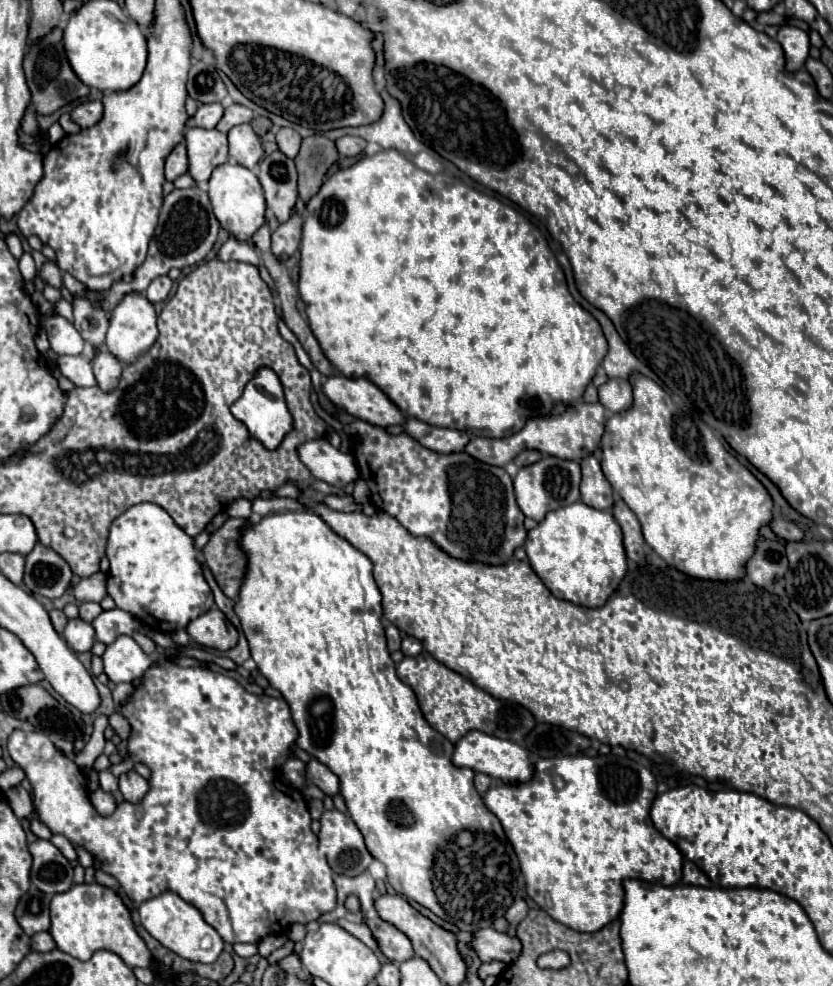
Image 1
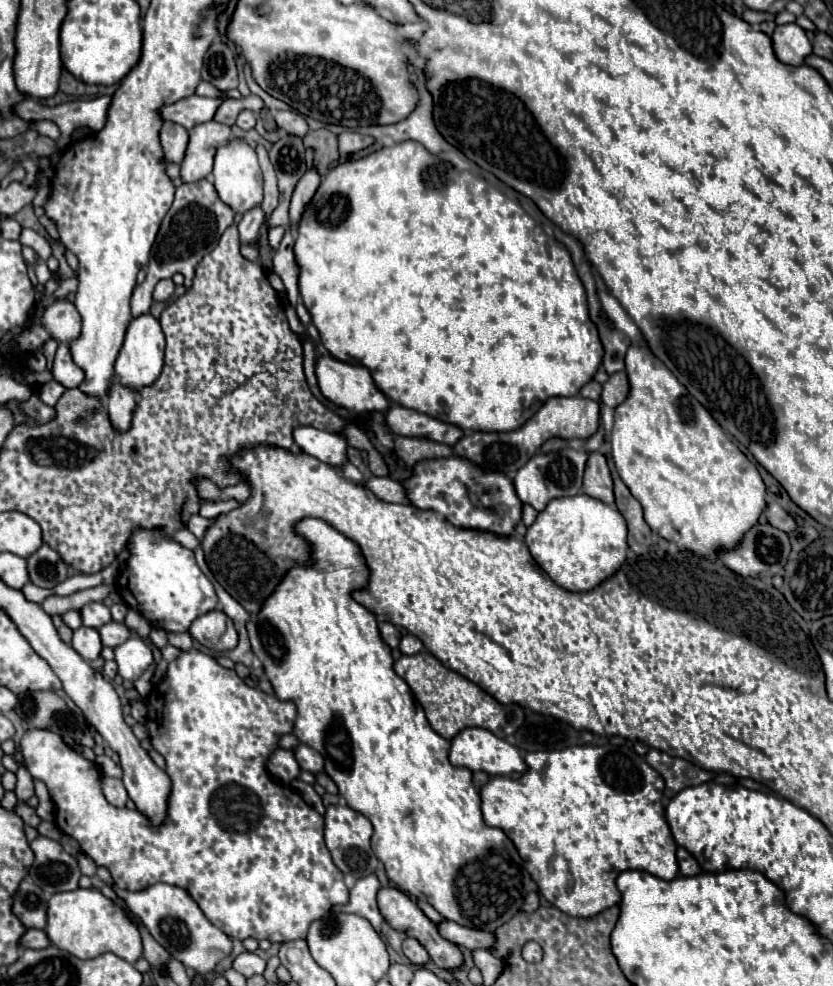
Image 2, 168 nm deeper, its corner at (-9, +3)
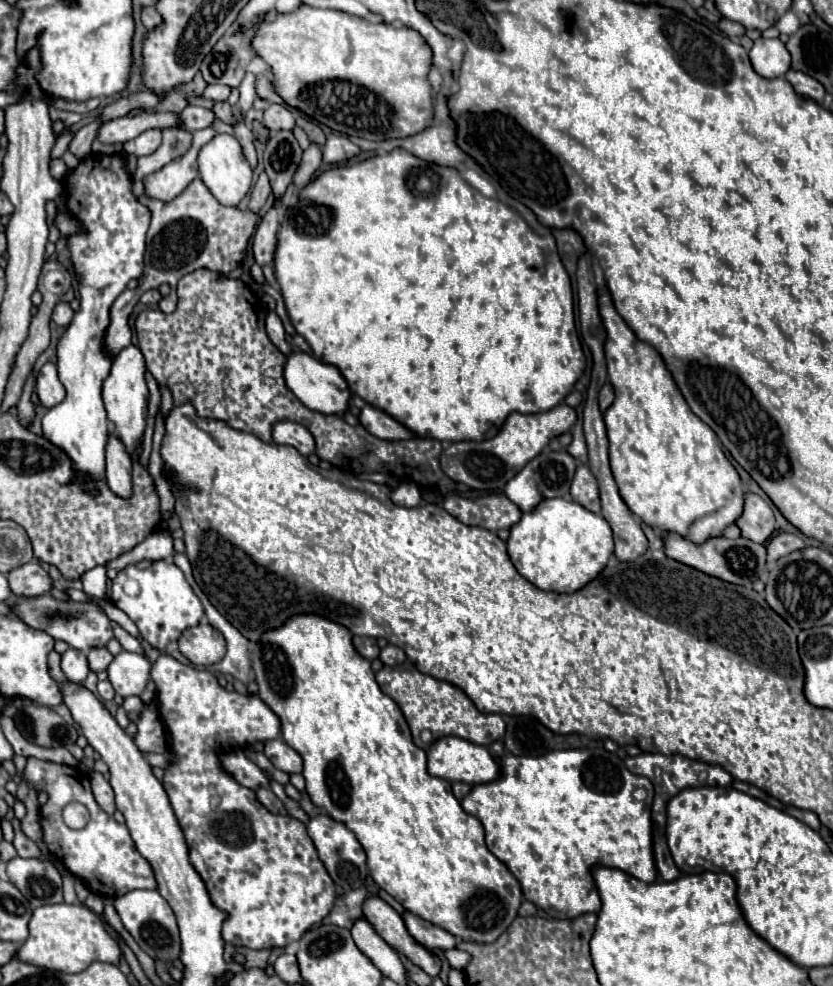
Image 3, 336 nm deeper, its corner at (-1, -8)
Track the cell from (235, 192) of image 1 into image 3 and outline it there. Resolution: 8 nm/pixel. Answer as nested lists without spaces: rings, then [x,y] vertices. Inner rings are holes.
[[[219,133],[209,143],[205,143],[199,151],[199,177],[209,187],[209,191],[223,205],[239,205],[249,187],[253,185],[253,171],[249,161],[243,155],[241,145],[233,135]]]

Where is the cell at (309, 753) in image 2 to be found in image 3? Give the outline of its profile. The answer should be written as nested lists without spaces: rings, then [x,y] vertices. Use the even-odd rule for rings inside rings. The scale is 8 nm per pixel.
[[[281,737],[265,741],[263,753],[277,769],[285,773],[301,773],[301,767],[303,767],[301,755],[297,755],[297,751],[293,751]]]

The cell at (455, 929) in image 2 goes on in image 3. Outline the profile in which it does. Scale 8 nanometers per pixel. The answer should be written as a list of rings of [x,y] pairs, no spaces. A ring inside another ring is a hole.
[[[405,913],[403,921],[405,921],[409,935],[423,947],[427,947],[427,949],[453,949],[455,947],[455,937],[451,933],[447,933],[445,929],[441,929],[413,913]]]

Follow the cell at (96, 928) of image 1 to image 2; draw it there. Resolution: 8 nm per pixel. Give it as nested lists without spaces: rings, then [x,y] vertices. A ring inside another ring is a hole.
[[[77,888],[73,892],[57,892],[49,900],[47,928],[53,946],[67,950],[77,958],[95,958],[103,952],[113,952],[119,958],[135,964],[143,956],[141,934],[127,912],[95,888]]]

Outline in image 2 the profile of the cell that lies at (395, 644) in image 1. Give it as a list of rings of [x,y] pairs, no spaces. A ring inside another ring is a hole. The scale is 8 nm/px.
[[[381,622],[379,624],[379,632],[381,632],[381,638],[391,646],[391,648],[399,648],[399,642],[401,642],[401,632],[397,626],[389,624],[389,622]]]

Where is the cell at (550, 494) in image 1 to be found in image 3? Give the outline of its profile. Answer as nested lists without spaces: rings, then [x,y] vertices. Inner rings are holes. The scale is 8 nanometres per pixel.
[[[543,449],[535,459],[531,459],[507,485],[505,485],[505,495],[521,509],[521,511],[531,511],[541,499],[551,499],[551,497],[569,497],[569,487],[573,481],[577,469],[577,461],[567,453],[567,451],[553,451],[553,449]]]

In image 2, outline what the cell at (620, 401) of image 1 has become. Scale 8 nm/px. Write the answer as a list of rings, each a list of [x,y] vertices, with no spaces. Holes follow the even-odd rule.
[[[615,372],[605,382],[605,390],[601,394],[601,400],[605,400],[605,406],[617,408],[625,398],[629,396],[629,380],[625,372]]]

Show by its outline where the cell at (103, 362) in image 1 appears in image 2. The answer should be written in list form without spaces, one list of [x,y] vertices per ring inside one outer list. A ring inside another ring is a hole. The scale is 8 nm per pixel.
[[[117,378],[111,382],[109,396],[107,396],[107,412],[109,418],[113,420],[113,426],[117,430],[127,430],[131,424],[131,414],[137,404],[137,394],[123,386]]]

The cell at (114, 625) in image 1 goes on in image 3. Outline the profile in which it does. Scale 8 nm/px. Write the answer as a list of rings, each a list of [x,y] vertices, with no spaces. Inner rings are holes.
[[[99,647],[99,649],[93,649],[87,653],[87,661],[89,661],[89,669],[99,673],[99,671],[107,669],[107,665],[113,661],[113,655],[105,647]]]

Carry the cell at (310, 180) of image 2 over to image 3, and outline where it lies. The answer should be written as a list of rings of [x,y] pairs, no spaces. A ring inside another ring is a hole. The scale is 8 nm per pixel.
[[[311,143],[309,149],[303,153],[303,159],[301,159],[299,169],[295,173],[295,179],[293,179],[295,185],[297,187],[305,187],[309,183],[311,175],[319,169],[319,165],[321,165],[321,145]]]

